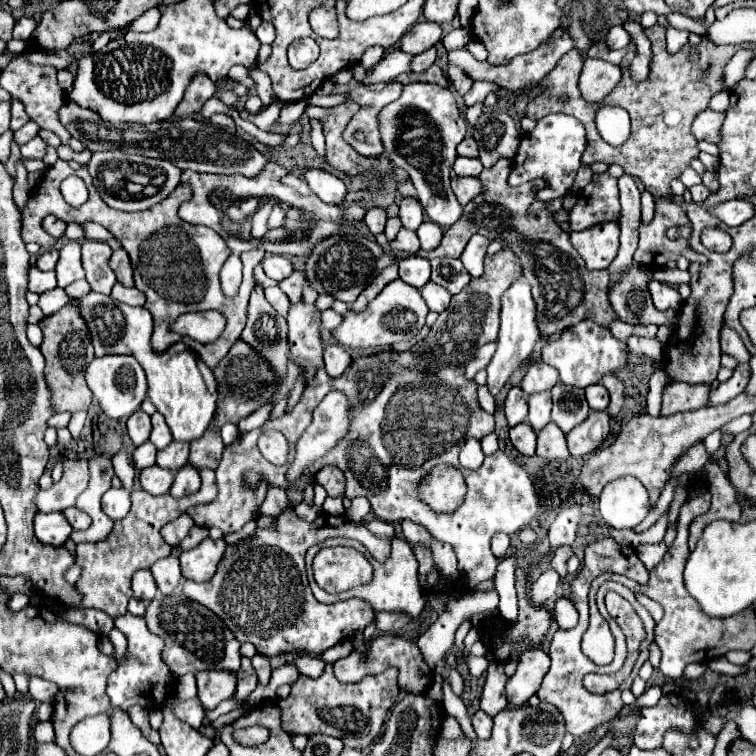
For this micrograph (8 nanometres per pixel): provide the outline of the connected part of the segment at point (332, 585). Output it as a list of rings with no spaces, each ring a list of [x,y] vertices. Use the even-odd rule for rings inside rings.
[[[352,547],[320,549],[312,569],[316,583],[328,593],[342,593],[372,579],[370,561]]]

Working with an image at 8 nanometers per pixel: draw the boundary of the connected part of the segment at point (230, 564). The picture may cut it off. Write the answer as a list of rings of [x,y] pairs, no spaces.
[[[288,489],[286,495],[288,495],[288,507],[278,517],[274,517],[270,527],[258,527],[254,531],[254,535],[238,541],[236,545],[226,545],[226,551],[224,551],[222,561],[218,563],[216,575],[206,583],[186,581],[182,587],[182,593],[184,593],[184,597],[214,611],[228,625],[228,629],[234,633],[234,637],[240,643],[250,641],[258,649],[258,653],[264,657],[274,657],[280,653],[294,653],[294,651],[308,651],[308,653],[320,655],[326,649],[330,649],[332,645],[350,639],[354,631],[362,631],[374,619],[374,611],[362,599],[348,599],[348,601],[340,601],[334,605],[316,601],[310,591],[308,579],[306,579],[306,565],[304,565],[306,551],[312,545],[322,543],[328,537],[340,535],[340,537],[348,537],[348,539],[358,539],[378,561],[384,561],[390,555],[390,539],[374,535],[366,527],[364,521],[354,523],[354,521],[346,519],[344,515],[328,515],[326,513],[326,515],[318,515],[316,521],[312,521],[312,523],[302,521],[294,513],[294,505],[298,505],[302,501],[302,491]]]

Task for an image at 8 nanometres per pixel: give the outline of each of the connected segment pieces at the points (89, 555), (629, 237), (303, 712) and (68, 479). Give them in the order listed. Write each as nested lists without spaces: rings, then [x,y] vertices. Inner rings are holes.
[[[202,469],[202,487],[196,495],[174,499],[172,495],[154,497],[146,491],[138,489],[132,491],[132,509],[130,513],[114,523],[112,533],[96,543],[80,543],[76,545],[76,563],[82,567],[82,575],[76,583],[76,591],[82,595],[78,609],[100,609],[112,619],[126,613],[128,599],[132,597],[130,581],[134,571],[138,569],[150,569],[152,563],[158,559],[164,559],[170,555],[172,547],[166,545],[166,541],[160,535],[160,529],[182,515],[190,505],[200,505],[216,499],[216,483],[214,483],[214,471]]]
[[[622,175],[618,179],[620,187],[620,251],[612,265],[608,267],[610,271],[610,283],[616,283],[620,275],[632,265],[632,257],[636,251],[638,243],[638,227],[640,227],[640,191],[636,187],[634,177]]]
[[[326,663],[324,673],[318,679],[310,679],[300,675],[292,683],[292,691],[286,699],[278,699],[278,707],[282,711],[282,727],[288,735],[332,735],[346,743],[346,747],[352,745],[352,749],[366,749],[374,737],[380,733],[380,727],[386,719],[386,713],[396,703],[396,697],[400,693],[400,687],[396,683],[398,671],[388,669],[374,677],[364,677],[360,683],[344,685],[338,683],[338,679],[332,673],[332,663]],[[324,711],[352,711],[350,715],[344,713],[344,717],[322,717]]]
[[[66,461],[64,475],[60,481],[52,483],[50,489],[40,489],[36,493],[36,505],[42,513],[58,511],[76,505],[78,495],[88,487],[88,463],[86,461]]]

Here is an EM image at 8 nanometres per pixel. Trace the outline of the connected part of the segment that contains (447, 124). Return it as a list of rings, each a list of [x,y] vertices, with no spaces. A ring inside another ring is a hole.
[[[430,83],[404,85],[400,99],[380,111],[380,133],[388,159],[406,169],[430,221],[442,229],[452,227],[462,215],[462,205],[450,189],[450,169],[456,159],[456,145],[466,133],[466,121],[456,107],[454,93]]]

